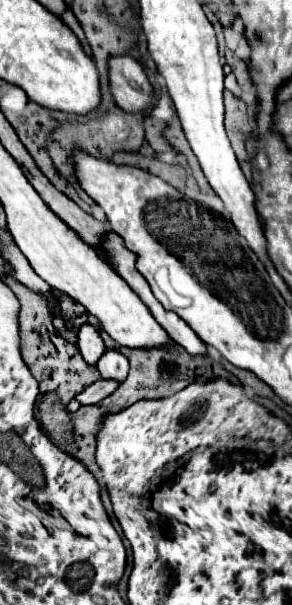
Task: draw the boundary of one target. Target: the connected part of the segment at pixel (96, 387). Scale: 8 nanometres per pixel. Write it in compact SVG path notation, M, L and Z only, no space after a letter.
M99 379L95 383L91 383L89 387L85 387L79 395L77 395L77 401L81 405L93 405L93 403L99 403L101 399L105 399L107 395L111 395L115 389L119 387L119 383L111 381L111 379Z

